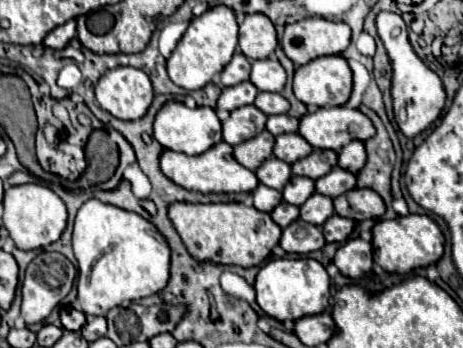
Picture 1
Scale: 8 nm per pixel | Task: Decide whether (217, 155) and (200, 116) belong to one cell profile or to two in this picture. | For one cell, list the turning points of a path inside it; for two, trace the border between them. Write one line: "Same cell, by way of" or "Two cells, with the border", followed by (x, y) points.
Two cells, with the border (164, 148), (193, 156), (204, 153), (209, 147), (213, 147), (213, 145), (220, 143), (222, 140)

